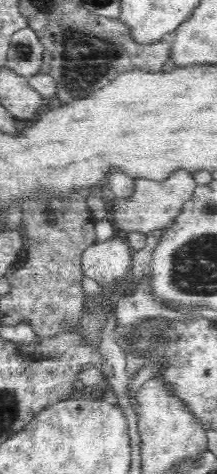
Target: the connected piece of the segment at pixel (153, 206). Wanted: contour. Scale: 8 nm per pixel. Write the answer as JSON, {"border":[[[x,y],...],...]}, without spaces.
{"border":[[[187,170],[171,172],[163,180],[137,178],[134,190],[127,198],[115,196],[113,199],[113,225],[122,232],[140,232],[147,234],[155,230],[164,230],[180,215],[183,204],[191,197],[197,185]]]}

